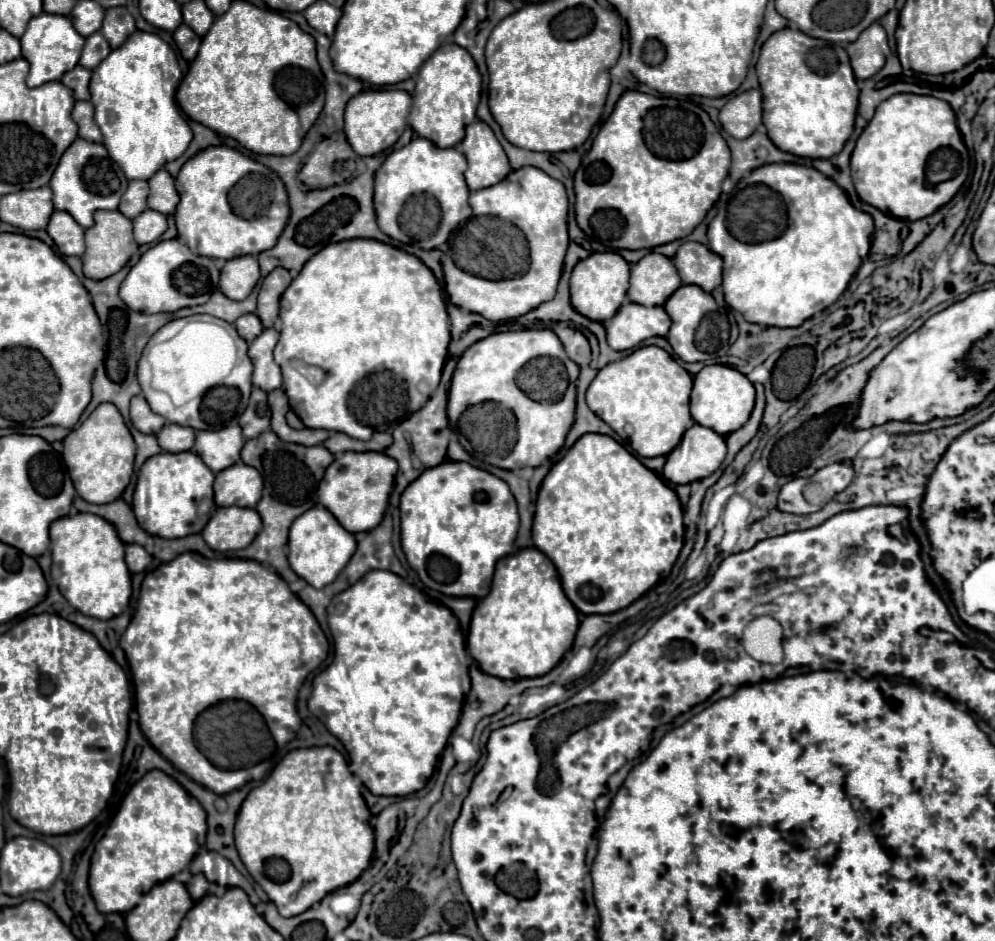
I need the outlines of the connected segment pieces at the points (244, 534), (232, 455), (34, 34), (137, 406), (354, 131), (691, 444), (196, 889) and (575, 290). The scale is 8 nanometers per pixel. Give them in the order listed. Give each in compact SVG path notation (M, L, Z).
M228 506L214 512L210 522L204 526L202 536L212 550L240 550L256 538L260 526L262 522L254 508Z
M230 424L218 432L196 432L194 452L204 460L204 464L216 474L240 460L240 450L244 446L244 436L238 424Z
M42 12L40 16L28 22L28 28L24 36L20 38L20 42L22 42L22 56L30 64L30 74L26 78L26 84L30 88L42 86L52 80L60 80L62 74L66 74L78 64L80 52L84 48L84 38L76 34L72 20L68 16L56 16L56 14L46 14L46 12Z
M134 396L130 404L130 420L142 434L158 434L166 420L160 414L154 414L148 402L142 396Z
M366 90L356 94L344 112L344 132L360 156L374 156L392 148L406 128L406 118L412 106L412 96L404 90Z
M694 424L666 458L662 476L672 484L690 484L714 474L726 456L724 436Z
M196 874L196 876L192 876L192 880L186 884L186 888L188 888L188 892L192 894L192 900L200 900L200 898L204 898L206 894L208 894L208 880L202 876L202 874Z
M618 252L590 254L586 260L580 260L572 270L572 278L570 278L572 306L588 320L596 320L596 322L610 320L626 298L628 278L630 278L630 264Z

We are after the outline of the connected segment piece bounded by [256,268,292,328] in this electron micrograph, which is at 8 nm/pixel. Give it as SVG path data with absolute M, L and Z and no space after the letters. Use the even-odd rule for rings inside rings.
M276 268L264 278L258 292L258 310L256 310L264 328L272 328L274 320L278 318L278 302L282 292L290 286L290 282L292 282L292 276L284 268Z

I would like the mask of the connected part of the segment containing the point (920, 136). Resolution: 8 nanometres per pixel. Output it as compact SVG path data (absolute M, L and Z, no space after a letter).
M894 94L884 100L860 134L850 160L858 196L884 214L902 220L920 220L948 204L968 176L968 150L948 102Z

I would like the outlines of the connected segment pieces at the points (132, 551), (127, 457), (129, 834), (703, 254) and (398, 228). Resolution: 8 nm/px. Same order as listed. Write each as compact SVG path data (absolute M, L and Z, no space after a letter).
M128 544L126 546L126 564L130 572L142 572L146 566L152 562L152 556L138 544Z
M106 402L100 404L78 428L64 438L62 458L68 466L68 474L78 496L92 504L104 504L120 498L124 488L130 484L134 472L134 454L136 446L132 434L128 432L116 406Z
M150 770L132 786L106 834L96 844L88 884L102 914L126 914L156 882L182 872L206 842L206 814L176 780L162 770Z
M684 242L674 256L674 266L682 284L696 284L704 292L722 284L722 258L700 242Z
M414 136L404 148L392 150L374 180L374 208L380 230L398 242L416 244L424 250L444 244L450 232L472 214L464 172L466 158L460 150L442 150L420 136Z

